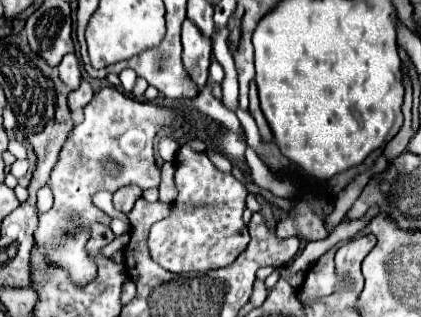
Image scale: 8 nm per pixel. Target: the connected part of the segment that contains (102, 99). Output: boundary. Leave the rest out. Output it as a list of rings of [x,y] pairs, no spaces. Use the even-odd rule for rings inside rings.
[[[113,86],[101,88],[93,96],[85,108],[85,120],[71,130],[65,148],[61,148],[59,160],[49,178],[49,188],[55,194],[55,202],[49,212],[39,214],[39,228],[35,232],[35,244],[43,248],[53,266],[59,266],[69,274],[75,286],[85,286],[97,276],[93,256],[85,252],[89,240],[87,220],[95,220],[105,226],[111,224],[111,218],[93,204],[93,194],[99,190],[115,192],[127,184],[136,184],[143,191],[157,188],[161,176],[153,158],[153,140],[161,130],[175,130],[187,118],[189,116],[185,112],[167,106],[137,102]],[[105,158],[115,158],[121,162],[121,176],[103,174],[99,166]]]

